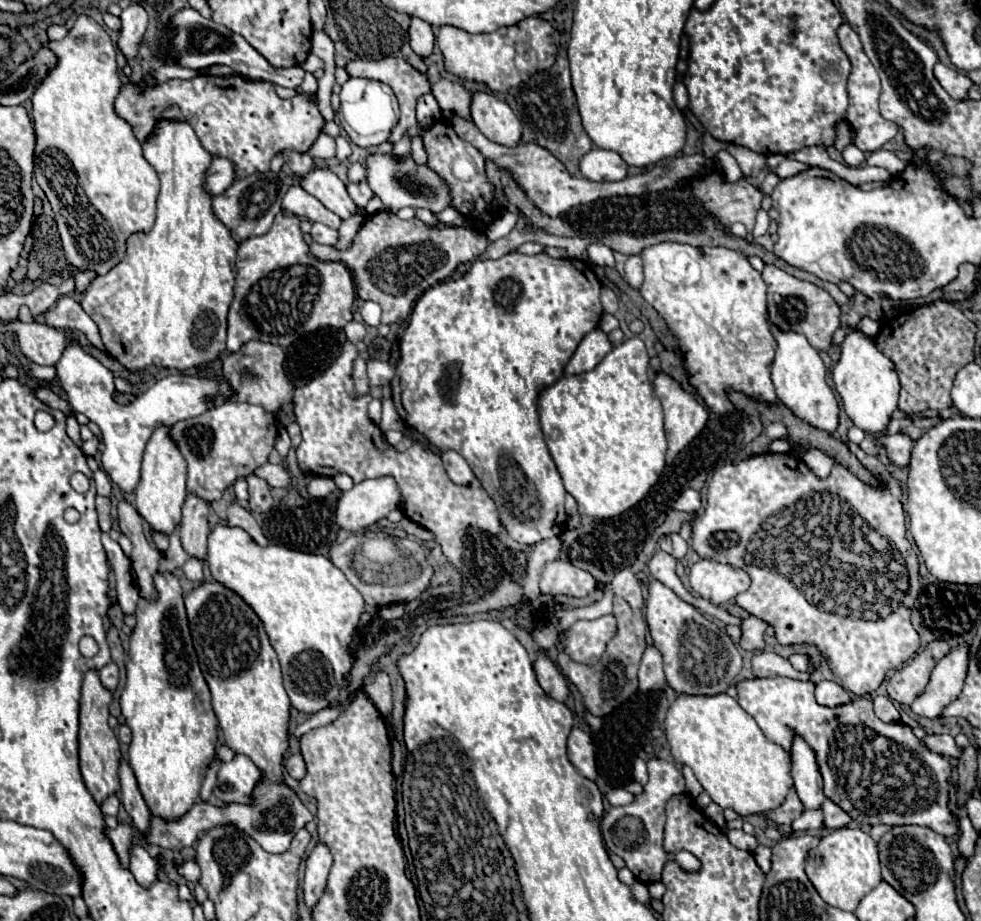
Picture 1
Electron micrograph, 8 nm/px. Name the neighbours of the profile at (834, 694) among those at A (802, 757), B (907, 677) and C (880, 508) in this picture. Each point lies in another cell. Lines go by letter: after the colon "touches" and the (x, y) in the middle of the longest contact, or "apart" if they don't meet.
A: apart
B: apart
C: touches (847, 690)

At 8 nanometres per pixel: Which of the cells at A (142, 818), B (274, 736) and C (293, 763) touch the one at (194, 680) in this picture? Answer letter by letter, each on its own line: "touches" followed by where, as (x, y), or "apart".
A: touches (138, 785)
B: touches (199, 664)
C: apart

